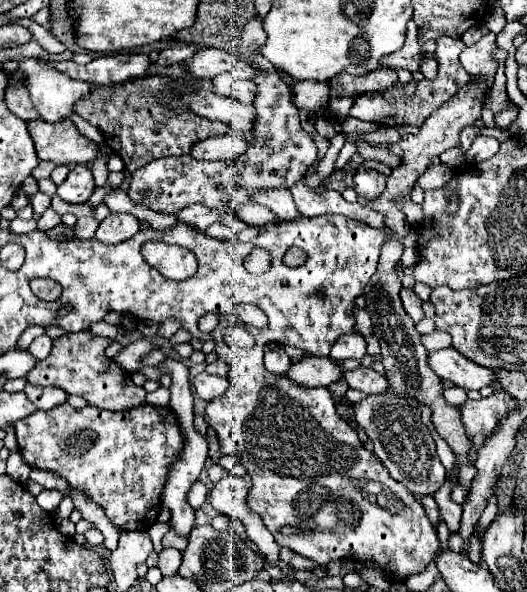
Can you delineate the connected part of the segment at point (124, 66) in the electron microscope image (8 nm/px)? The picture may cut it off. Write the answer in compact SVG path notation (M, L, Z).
M111 54L91 60L87 66L75 62L51 62L51 66L67 72L75 80L85 80L97 86L119 84L123 80L139 78L149 66L147 54Z

